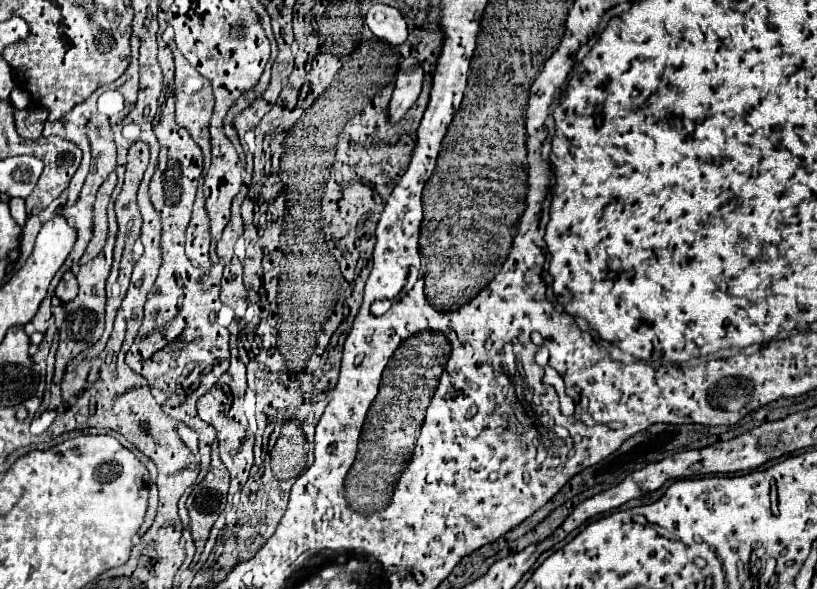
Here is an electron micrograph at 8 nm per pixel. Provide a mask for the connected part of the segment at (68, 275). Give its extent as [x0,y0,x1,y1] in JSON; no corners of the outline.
[55,270,79,302]

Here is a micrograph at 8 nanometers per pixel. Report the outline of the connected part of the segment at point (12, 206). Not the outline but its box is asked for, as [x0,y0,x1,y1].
[9,198,27,226]

